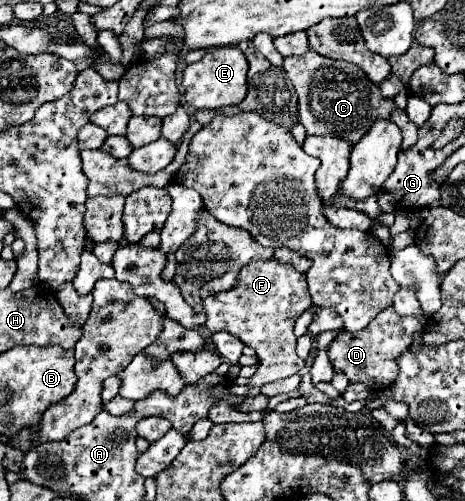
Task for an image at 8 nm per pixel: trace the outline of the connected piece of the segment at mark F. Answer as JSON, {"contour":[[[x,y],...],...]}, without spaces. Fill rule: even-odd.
{"contour":[[[271,258],[265,262],[259,260],[243,266],[237,278],[239,280],[233,288],[205,298],[203,312],[207,316],[207,330],[225,330],[257,352],[259,366],[255,376],[249,380],[249,388],[297,374],[299,368],[305,366],[305,362],[295,354],[297,338],[293,334],[293,324],[313,304],[307,292],[305,274],[297,272],[291,266],[283,266],[275,258]]]}

